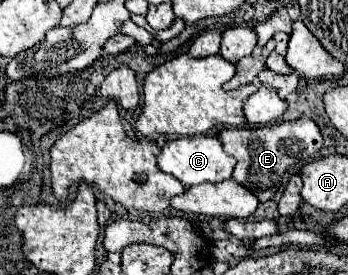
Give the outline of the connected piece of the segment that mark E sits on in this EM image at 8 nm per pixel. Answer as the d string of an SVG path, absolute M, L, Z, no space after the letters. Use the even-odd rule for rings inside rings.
M300 118L294 122L282 122L258 128L224 128L220 132L220 142L224 150L238 160L232 178L244 184L260 202L272 200L282 186L282 176L290 166L298 162L310 162L318 156L322 148L322 132L310 118Z

